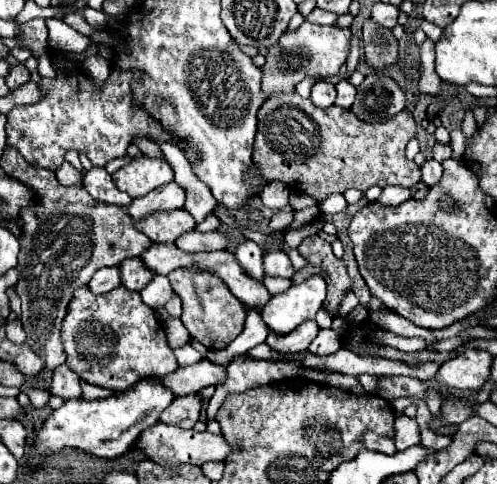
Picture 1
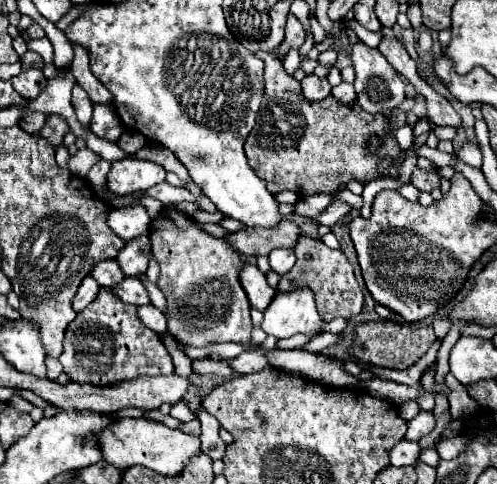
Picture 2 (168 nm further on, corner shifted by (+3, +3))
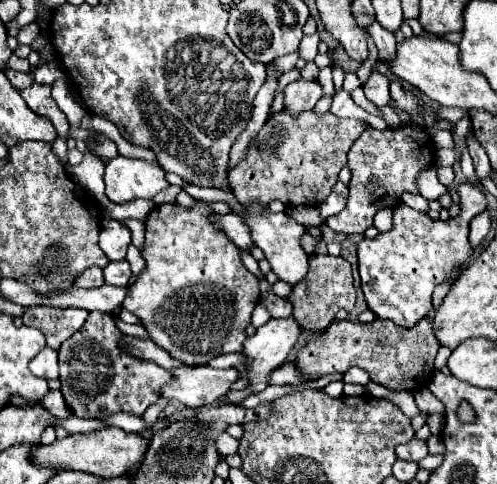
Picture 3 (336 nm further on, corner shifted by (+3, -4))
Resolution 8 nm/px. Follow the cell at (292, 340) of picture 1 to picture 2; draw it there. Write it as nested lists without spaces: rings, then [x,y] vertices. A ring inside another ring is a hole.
[[[267,335],[267,339],[257,345],[255,349],[251,351],[245,351],[241,353],[239,357],[231,359],[231,367],[235,369],[235,373],[239,375],[245,375],[245,373],[259,373],[267,363],[267,353],[275,351],[277,349],[277,339],[273,335]]]

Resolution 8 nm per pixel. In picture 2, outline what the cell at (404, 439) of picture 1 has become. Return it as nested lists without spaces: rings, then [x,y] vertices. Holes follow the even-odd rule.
[[[401,439],[393,449],[391,449],[391,465],[395,467],[405,467],[405,465],[413,465],[419,457],[419,441],[409,441],[409,439]]]

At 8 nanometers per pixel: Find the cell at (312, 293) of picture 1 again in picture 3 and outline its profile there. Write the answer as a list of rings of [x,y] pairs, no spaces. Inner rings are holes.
[[[291,316],[291,318],[279,318],[279,320],[271,318],[265,326],[257,328],[257,332],[243,342],[241,352],[249,358],[245,368],[247,368],[247,380],[249,380],[247,390],[251,394],[259,394],[259,392],[263,392],[267,388],[271,372],[285,364],[285,360],[289,356],[289,350],[295,346],[297,338],[299,338],[299,324],[295,324],[295,318]]]

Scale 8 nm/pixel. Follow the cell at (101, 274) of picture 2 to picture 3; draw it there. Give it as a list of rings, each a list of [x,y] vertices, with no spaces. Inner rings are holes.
[[[85,268],[73,282],[77,288],[97,288],[103,284],[103,270],[101,268]]]

